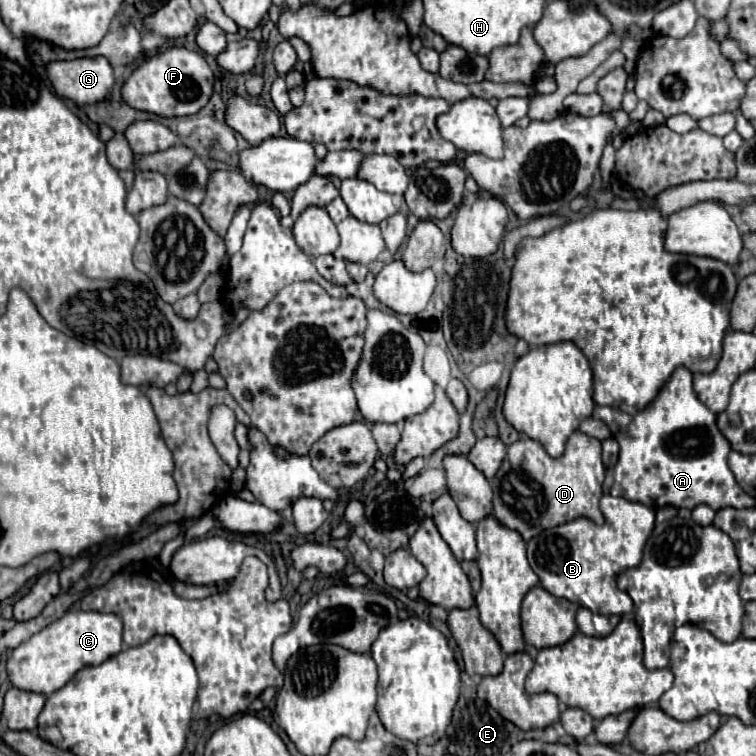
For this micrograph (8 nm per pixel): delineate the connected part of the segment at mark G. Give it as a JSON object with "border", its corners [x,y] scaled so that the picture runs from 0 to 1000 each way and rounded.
{"border":[[[136,75],[67,81],[60,91],[75,126],[99,134],[102,139],[136,134],[152,110],[149,91]]]}

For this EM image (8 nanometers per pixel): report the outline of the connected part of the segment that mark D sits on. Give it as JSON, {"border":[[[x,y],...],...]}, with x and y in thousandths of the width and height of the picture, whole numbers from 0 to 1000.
{"border":[[[761,570],[739,607],[726,604],[716,586],[705,581],[687,581],[673,589],[671,607],[649,634],[652,681],[660,687],[660,692],[665,692],[665,697],[687,702],[694,718],[716,702],[758,689],[763,684],[776,684],[790,694],[798,694],[798,681],[792,676],[798,634],[800,618],[795,610],[792,581]]]}

